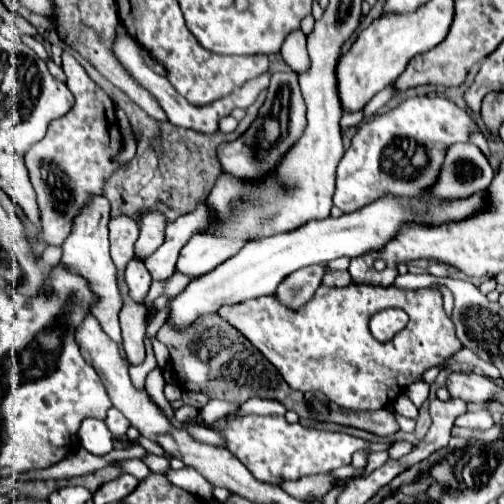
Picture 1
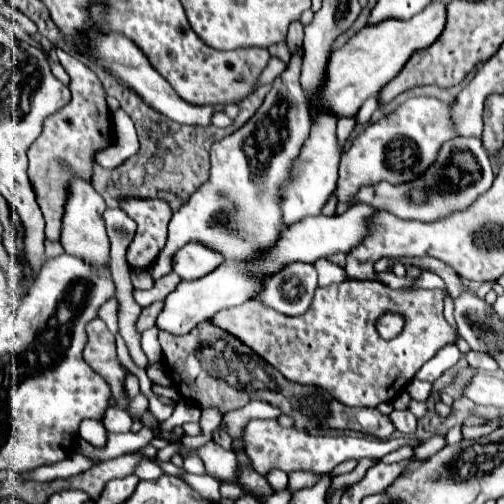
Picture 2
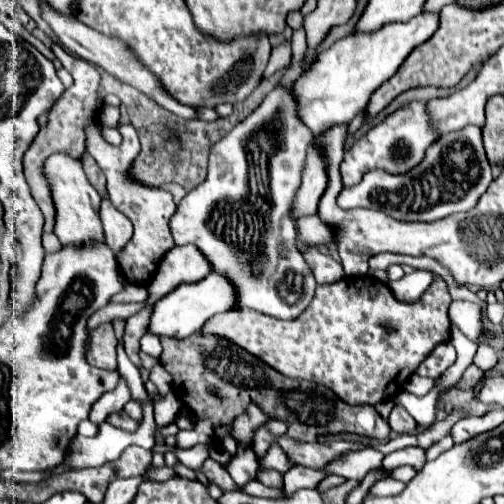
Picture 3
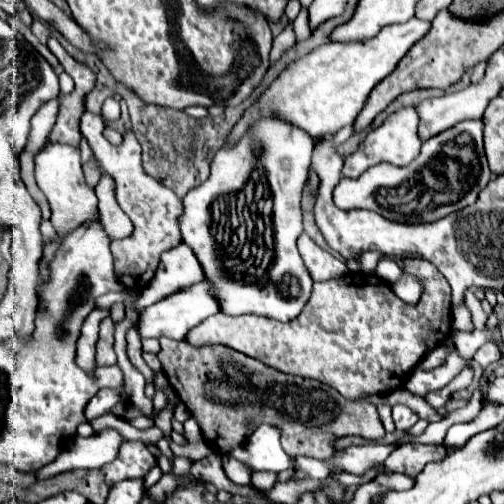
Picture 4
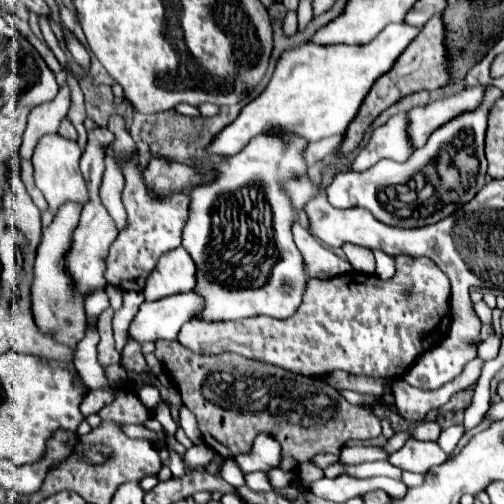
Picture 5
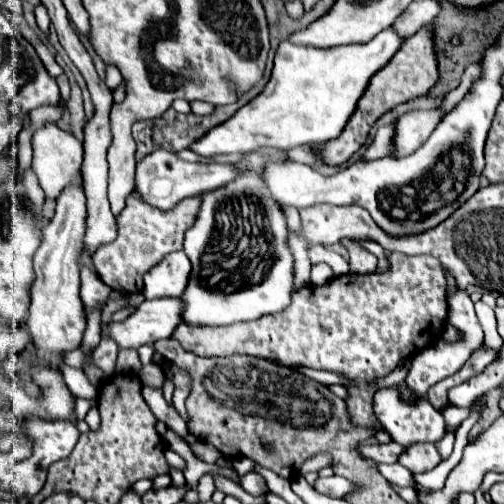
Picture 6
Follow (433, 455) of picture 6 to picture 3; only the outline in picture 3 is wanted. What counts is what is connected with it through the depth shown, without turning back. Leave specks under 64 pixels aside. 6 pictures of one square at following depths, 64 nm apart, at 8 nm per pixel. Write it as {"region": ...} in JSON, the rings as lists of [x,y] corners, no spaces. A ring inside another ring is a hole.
{"region":[[[402,448],[402,450],[390,452],[388,456],[384,456],[384,462],[382,462],[386,470],[394,470],[400,466],[412,466],[416,472],[424,464],[426,464],[426,450],[422,448]]]}

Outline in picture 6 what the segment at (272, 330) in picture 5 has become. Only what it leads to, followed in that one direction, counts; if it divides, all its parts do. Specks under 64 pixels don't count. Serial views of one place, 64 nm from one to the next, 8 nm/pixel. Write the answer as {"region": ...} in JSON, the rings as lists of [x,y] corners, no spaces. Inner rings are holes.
{"region":[[[392,252],[388,256],[388,270],[372,274],[344,274],[328,280],[328,284],[322,286],[306,284],[304,288],[292,294],[292,304],[282,312],[266,314],[258,320],[232,326],[192,326],[182,322],[172,332],[172,338],[176,338],[186,350],[198,356],[248,354],[256,358],[274,360],[282,366],[310,366],[316,370],[342,374],[348,380],[346,408],[350,422],[360,428],[384,432],[382,422],[374,414],[374,380],[388,376],[398,366],[398,360],[412,356],[438,342],[444,330],[446,312],[446,278],[440,260],[430,254],[408,256],[402,252]]]}

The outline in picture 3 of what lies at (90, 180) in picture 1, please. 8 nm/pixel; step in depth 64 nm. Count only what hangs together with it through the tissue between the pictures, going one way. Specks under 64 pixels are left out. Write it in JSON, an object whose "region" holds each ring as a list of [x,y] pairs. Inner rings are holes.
{"region":[[[52,44],[52,52],[54,56],[62,62],[62,66],[72,74],[74,84],[60,96],[60,100],[54,104],[54,108],[50,110],[50,120],[46,124],[46,128],[42,128],[38,132],[38,136],[34,138],[34,142],[30,144],[30,148],[24,154],[24,176],[26,182],[30,186],[32,198],[36,200],[36,204],[40,206],[42,214],[44,214],[44,230],[50,232],[52,224],[54,224],[54,208],[52,208],[52,200],[48,196],[48,186],[44,184],[44,180],[40,178],[40,162],[50,156],[50,152],[68,152],[70,156],[82,156],[86,150],[86,134],[84,134],[84,126],[98,116],[98,106],[96,106],[96,92],[98,92],[98,82],[100,82],[100,74],[96,72],[96,68],[92,64],[88,64],[86,60],[68,54],[60,44]]]}

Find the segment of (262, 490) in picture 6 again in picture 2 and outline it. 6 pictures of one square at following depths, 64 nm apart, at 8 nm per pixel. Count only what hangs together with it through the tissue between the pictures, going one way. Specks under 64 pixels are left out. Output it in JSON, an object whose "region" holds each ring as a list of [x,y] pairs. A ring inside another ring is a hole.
{"region":[[[270,470],[266,476],[266,482],[274,488],[274,490],[284,490],[286,488],[286,484],[288,484],[288,478],[286,478],[286,472],[282,472],[282,470]]]}

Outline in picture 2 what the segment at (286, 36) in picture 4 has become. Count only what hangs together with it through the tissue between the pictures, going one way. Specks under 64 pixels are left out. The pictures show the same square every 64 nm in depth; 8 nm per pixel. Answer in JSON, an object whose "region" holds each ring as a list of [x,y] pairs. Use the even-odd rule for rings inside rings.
{"region":[[[272,56],[270,62],[268,62],[268,66],[266,66],[266,70],[260,74],[260,80],[258,80],[256,88],[258,88],[258,86],[264,86],[264,84],[270,84],[270,82],[272,82],[276,76],[280,76],[284,70],[286,70],[286,62],[280,60],[278,56]]]}

